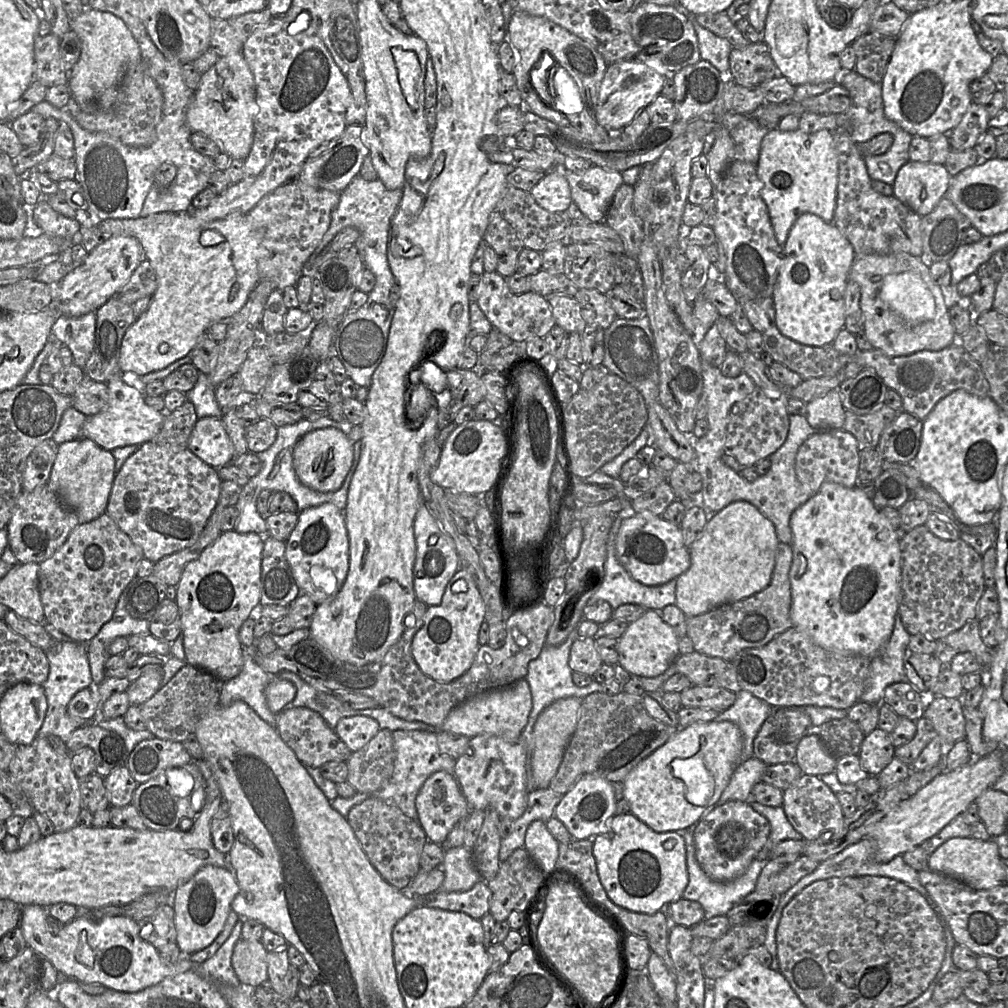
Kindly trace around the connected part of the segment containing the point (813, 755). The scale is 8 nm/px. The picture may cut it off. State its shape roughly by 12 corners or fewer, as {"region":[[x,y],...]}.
{"region":[[819,734],[799,741],[794,761],[804,774],[835,771],[837,757]]}

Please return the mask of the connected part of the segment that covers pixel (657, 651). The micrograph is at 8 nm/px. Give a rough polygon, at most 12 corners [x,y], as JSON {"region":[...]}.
{"region":[[656,610],[628,624],[618,664],[659,676],[680,656],[679,638]]}

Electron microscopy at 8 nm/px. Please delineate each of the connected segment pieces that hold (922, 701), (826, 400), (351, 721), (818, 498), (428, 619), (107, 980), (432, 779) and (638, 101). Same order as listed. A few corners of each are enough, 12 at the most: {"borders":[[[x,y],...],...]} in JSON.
{"borders":[[[906,680],[886,687],[882,703],[917,721],[928,696]],[[838,390],[806,404],[815,430],[841,429],[845,412]],[[365,715],[341,718],[334,731],[351,752],[380,730]],[[858,487],[790,517],[793,626],[872,658],[901,597],[899,540]],[[461,567],[411,653],[441,683],[473,664],[483,599]],[[23,907],[27,947],[70,979],[139,992],[196,969],[164,964],[125,916],[77,916],[58,934]],[[446,771],[417,794],[417,822],[442,844],[471,811],[457,779]],[[609,64],[592,114],[618,132],[660,95],[665,76]]]}

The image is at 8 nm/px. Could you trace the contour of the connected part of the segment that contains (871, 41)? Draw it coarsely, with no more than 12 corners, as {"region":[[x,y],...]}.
{"region":[[868,32],[850,46],[855,71],[880,83],[897,37]]}

